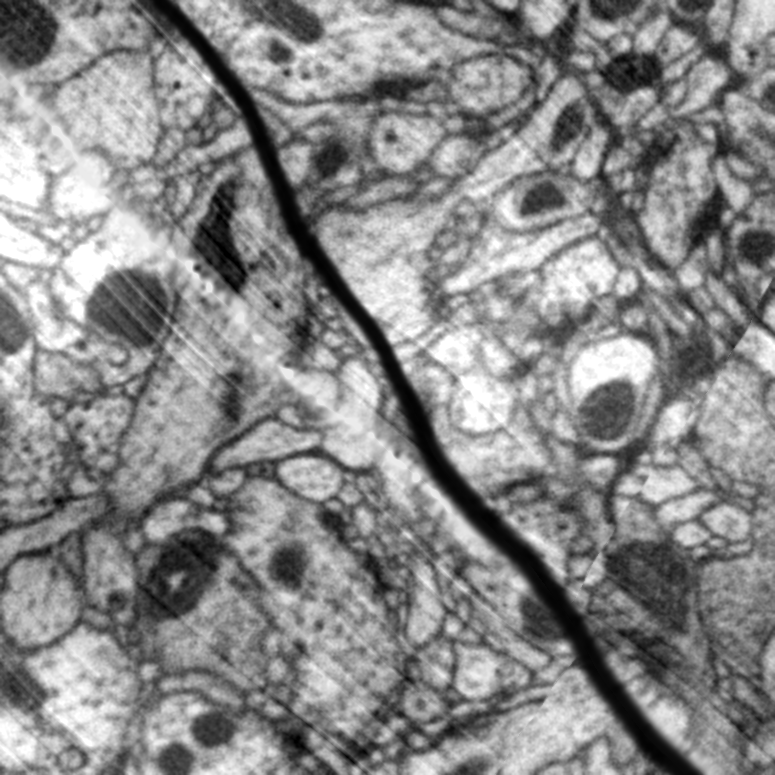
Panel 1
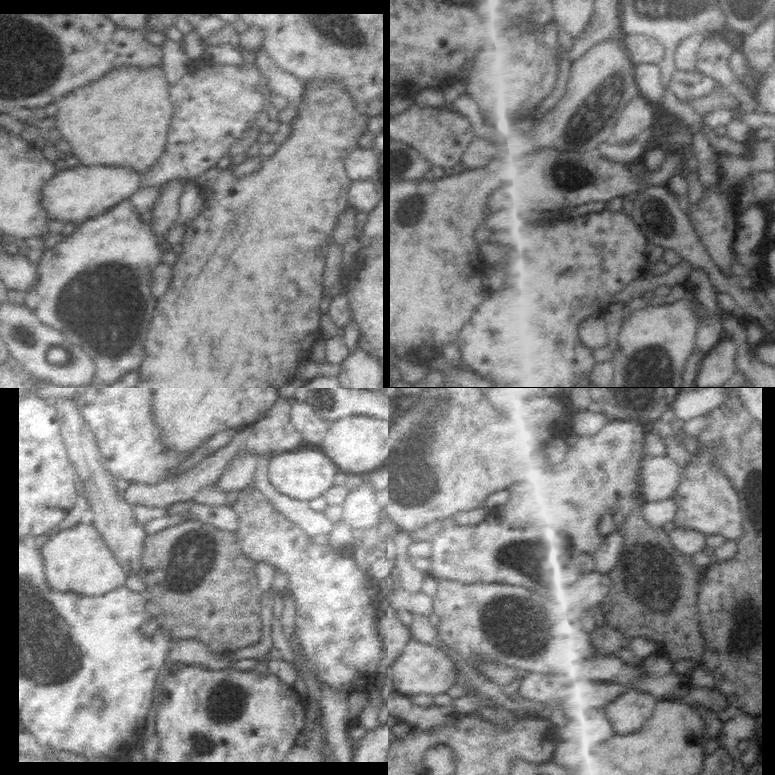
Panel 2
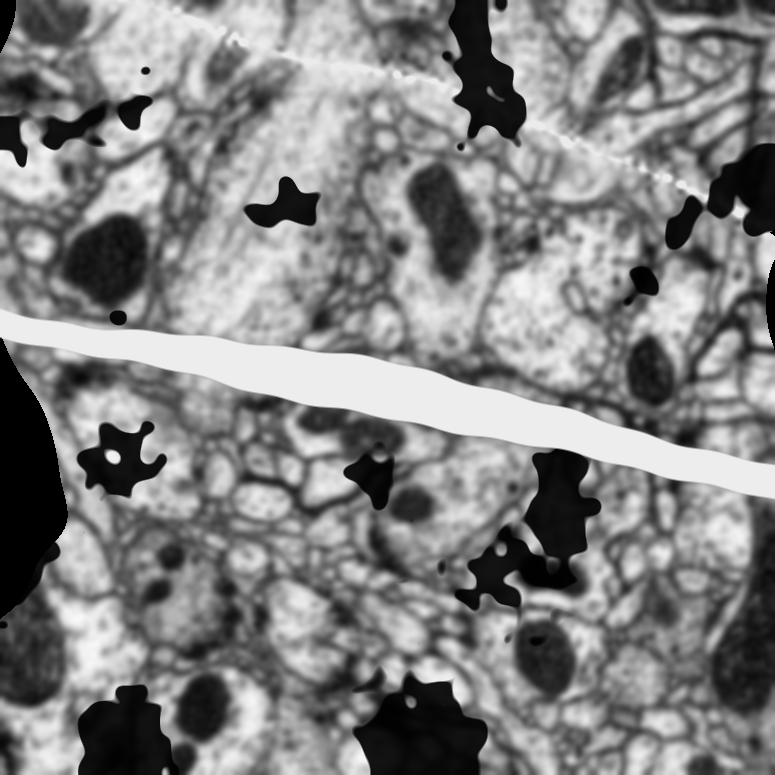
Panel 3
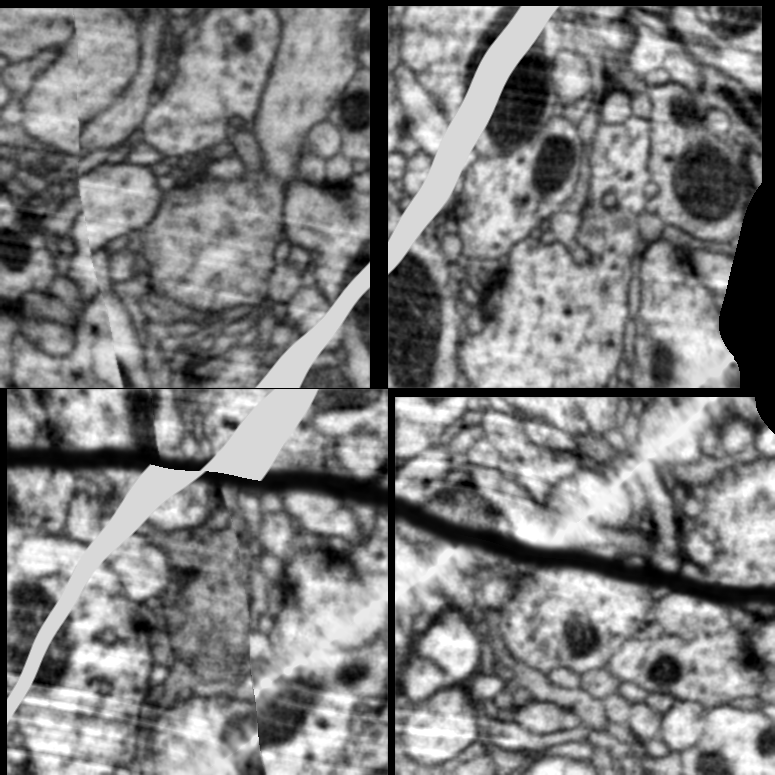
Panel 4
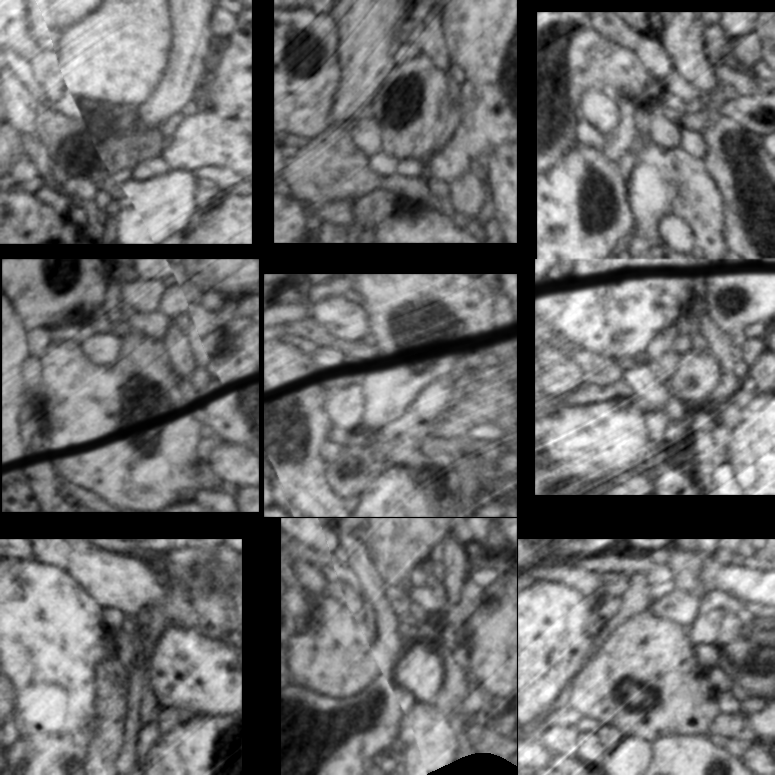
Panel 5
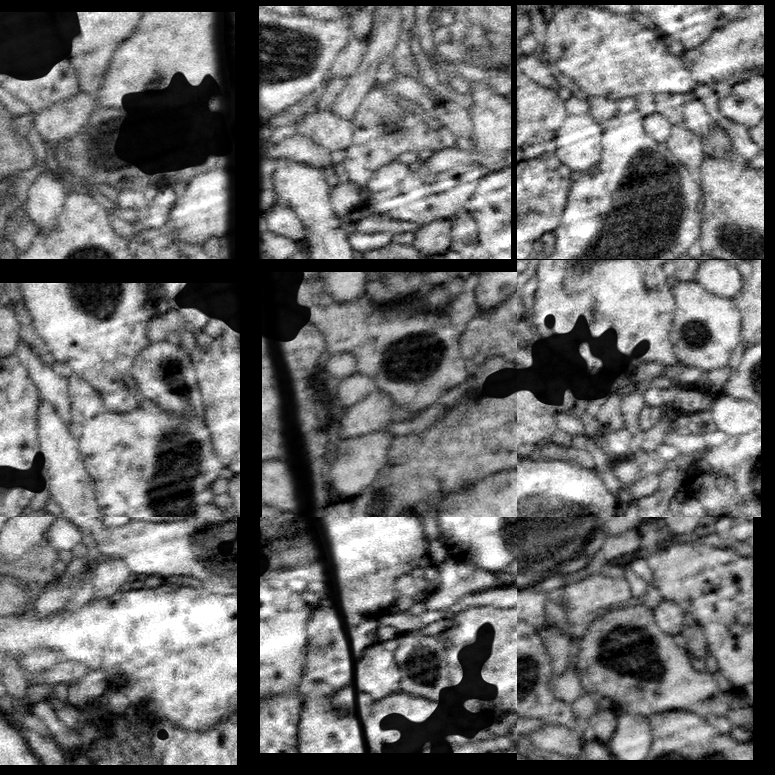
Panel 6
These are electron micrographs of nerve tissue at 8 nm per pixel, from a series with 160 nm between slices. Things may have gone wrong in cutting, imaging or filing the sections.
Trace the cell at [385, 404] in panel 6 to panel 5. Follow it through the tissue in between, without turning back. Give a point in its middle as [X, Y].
[346, 407]

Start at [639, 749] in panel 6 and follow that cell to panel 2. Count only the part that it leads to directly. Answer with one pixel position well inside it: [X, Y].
[628, 713]

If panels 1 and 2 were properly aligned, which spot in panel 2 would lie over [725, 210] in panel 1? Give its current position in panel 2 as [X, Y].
[764, 198]

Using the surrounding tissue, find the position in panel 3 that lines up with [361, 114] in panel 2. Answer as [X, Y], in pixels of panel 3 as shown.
[357, 49]

